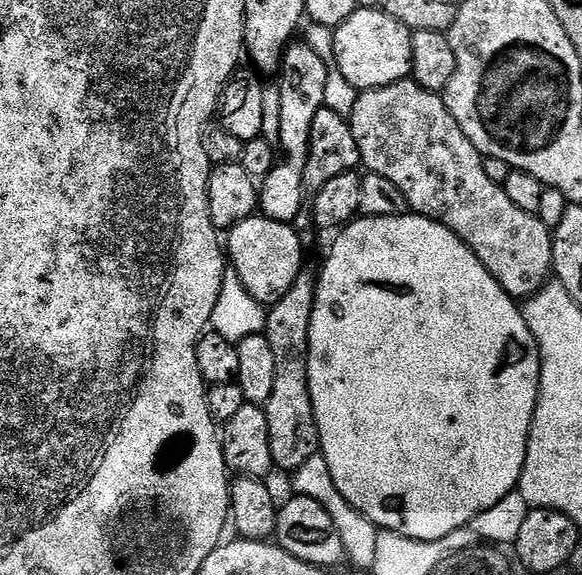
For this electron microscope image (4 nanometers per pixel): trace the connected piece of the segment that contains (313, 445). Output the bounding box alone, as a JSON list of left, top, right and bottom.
[265,271,320,471]

